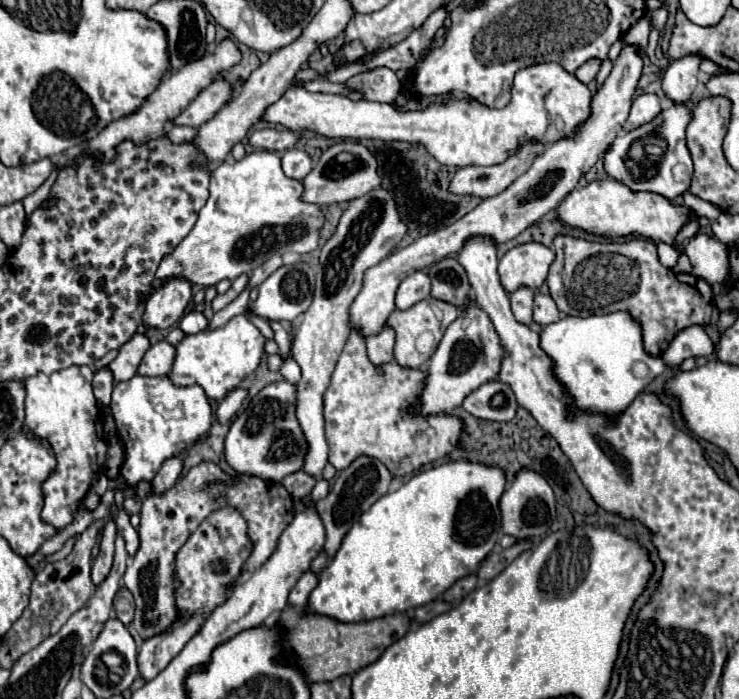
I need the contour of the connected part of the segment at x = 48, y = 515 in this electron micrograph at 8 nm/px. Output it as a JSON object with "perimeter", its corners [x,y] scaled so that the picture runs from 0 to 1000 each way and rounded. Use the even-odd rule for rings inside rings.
{"perimeter":[[[96,524],[72,535],[53,532],[31,544],[34,552],[34,607],[42,618],[64,627],[77,655],[77,672],[58,690],[58,744],[85,758],[123,695],[129,675],[139,672],[145,632],[139,627],[139,604],[123,555],[126,529],[120,524]]]}

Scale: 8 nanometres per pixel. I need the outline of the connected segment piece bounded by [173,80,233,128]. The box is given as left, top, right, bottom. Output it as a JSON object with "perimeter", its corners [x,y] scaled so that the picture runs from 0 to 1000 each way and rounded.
{"perimeter":[[[291,114],[286,123],[272,129],[272,134],[234,172],[234,177],[269,183],[275,175],[288,169],[313,140],[315,123],[304,114]]]}

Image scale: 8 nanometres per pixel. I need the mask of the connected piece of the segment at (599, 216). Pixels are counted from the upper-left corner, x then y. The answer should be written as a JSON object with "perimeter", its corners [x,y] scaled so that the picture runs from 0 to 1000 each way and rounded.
{"perimeter":[[[819,255],[802,258],[794,266],[770,275],[765,286],[754,295],[754,315],[762,323],[783,326],[821,343],[859,335],[884,346],[900,346],[911,352],[916,332],[924,320],[930,320],[930,298],[908,292],[903,283],[884,275],[854,275],[840,260]]]}

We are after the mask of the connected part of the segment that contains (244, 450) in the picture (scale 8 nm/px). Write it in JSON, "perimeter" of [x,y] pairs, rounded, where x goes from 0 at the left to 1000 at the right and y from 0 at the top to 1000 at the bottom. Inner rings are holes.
{"perimeter":[[[386,544],[359,552],[340,569],[337,581],[315,601],[304,624],[304,658],[323,678],[350,681],[380,690],[386,681],[407,672],[415,632],[399,598],[399,549]]]}

